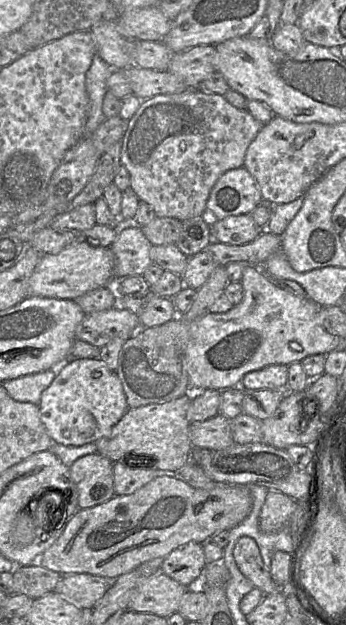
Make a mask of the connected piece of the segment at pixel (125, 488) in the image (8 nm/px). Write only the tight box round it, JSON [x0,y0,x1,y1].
[112,461,176,495]

